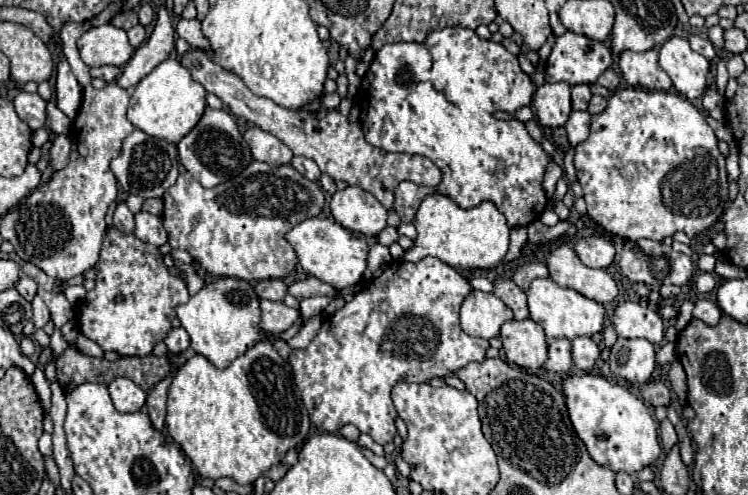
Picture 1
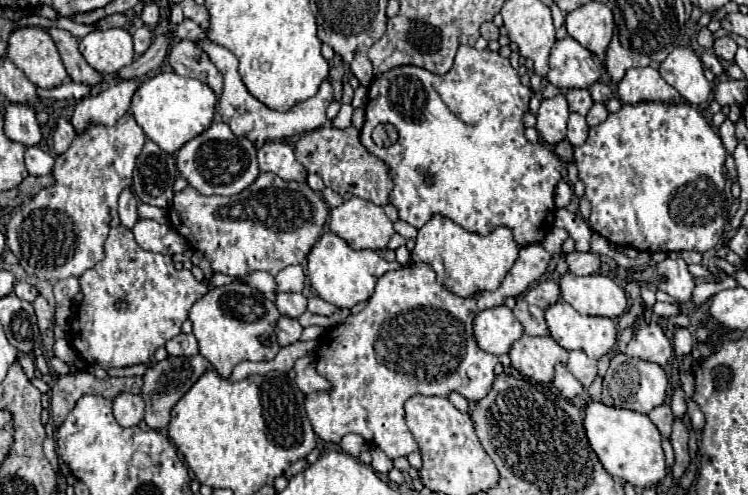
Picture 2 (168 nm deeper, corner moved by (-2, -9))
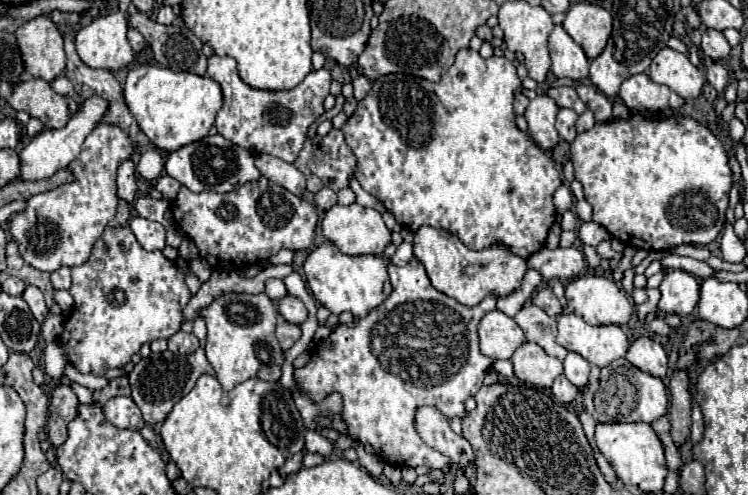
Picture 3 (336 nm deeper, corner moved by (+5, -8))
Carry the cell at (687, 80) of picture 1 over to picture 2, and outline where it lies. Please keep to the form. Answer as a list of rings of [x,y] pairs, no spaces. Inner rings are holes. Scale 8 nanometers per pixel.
[[[675,48],[659,66],[659,74],[667,84],[677,88],[689,104],[703,104],[711,96],[711,84],[703,74],[703,64],[691,48]]]

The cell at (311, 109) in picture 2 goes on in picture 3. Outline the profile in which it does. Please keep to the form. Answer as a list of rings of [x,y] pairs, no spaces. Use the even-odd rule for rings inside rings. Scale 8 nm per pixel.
[[[212,55],[208,59],[208,77],[222,87],[224,103],[216,115],[216,129],[222,137],[256,155],[270,153],[292,163],[306,139],[308,127],[324,113],[324,99],[330,93],[330,73],[326,69],[312,71],[298,87],[290,91],[258,91],[248,87],[236,71],[232,57]]]

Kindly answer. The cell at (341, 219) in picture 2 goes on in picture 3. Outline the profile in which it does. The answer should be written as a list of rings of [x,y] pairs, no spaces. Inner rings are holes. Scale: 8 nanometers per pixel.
[[[358,203],[352,205],[334,205],[326,211],[322,221],[322,233],[328,241],[332,241],[346,255],[382,255],[384,247],[390,243],[390,231],[384,225],[384,219],[378,211],[362,207]]]

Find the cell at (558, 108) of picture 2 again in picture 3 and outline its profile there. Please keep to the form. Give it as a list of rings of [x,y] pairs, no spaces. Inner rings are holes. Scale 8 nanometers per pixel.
[[[538,95],[530,101],[530,105],[526,107],[526,113],[524,113],[532,139],[536,141],[538,147],[542,147],[546,151],[550,147],[556,147],[556,143],[560,141],[558,131],[554,127],[558,109],[560,107],[556,105],[556,101],[552,97]]]

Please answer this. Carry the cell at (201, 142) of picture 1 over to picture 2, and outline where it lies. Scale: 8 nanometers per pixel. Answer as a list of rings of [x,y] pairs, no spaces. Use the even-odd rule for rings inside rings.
[[[213,122],[209,130],[189,140],[177,152],[177,170],[181,172],[181,178],[185,178],[201,194],[231,196],[249,188],[259,176],[257,150],[247,138],[237,138],[223,122]]]

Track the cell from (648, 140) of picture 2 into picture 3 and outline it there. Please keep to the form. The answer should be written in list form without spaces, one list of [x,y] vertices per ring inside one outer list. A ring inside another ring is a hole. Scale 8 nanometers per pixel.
[[[630,113],[630,117],[626,119],[614,119],[614,121],[606,121],[606,125],[594,125],[590,131],[586,133],[578,133],[574,143],[570,145],[570,159],[574,163],[576,169],[576,179],[582,183],[584,187],[584,197],[586,201],[592,205],[592,221],[602,225],[606,231],[610,231],[610,235],[618,241],[622,241],[628,247],[634,249],[644,249],[644,251],[670,251],[678,245],[708,245],[712,243],[718,233],[724,227],[724,213],[728,207],[728,191],[732,187],[732,173],[730,173],[730,165],[728,165],[728,157],[726,151],[722,147],[722,143],[716,139],[716,135],[702,123],[698,123],[692,117],[680,115],[680,113],[670,113],[664,119],[660,119],[658,115],[648,115],[648,113]]]

